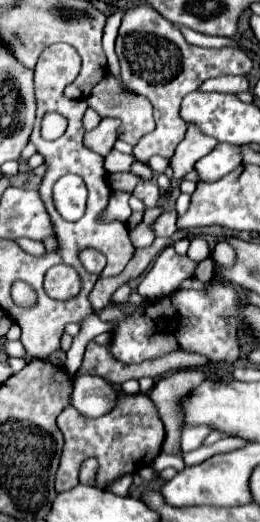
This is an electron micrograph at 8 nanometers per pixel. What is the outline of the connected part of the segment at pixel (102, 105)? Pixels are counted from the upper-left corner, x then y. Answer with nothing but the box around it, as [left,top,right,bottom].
[87,76,155,146]

